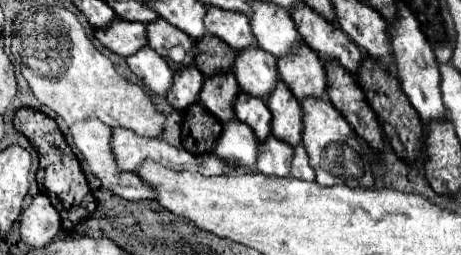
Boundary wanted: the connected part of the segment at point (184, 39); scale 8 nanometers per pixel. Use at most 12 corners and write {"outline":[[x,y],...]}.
{"outline":[[167,21],[147,25],[149,45],[161,57],[179,45],[193,65],[195,41]]}

